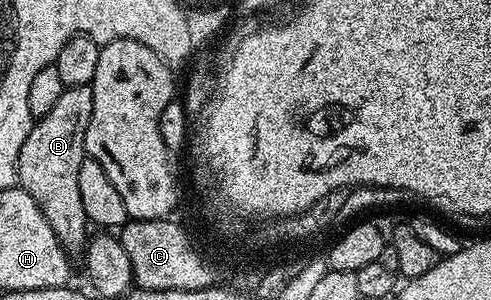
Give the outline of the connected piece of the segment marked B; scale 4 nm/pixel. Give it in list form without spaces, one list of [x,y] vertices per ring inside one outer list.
[[[90,84],[84,86],[63,87],[56,106],[48,110],[48,114],[37,117],[31,123],[28,138],[24,138],[24,146],[20,146],[18,159],[17,187],[23,188],[34,199],[36,206],[40,206],[40,214],[48,218],[48,226],[60,242],[60,246],[67,254],[81,253],[86,247],[88,239],[88,221],[86,218],[86,198],[84,195],[84,165],[88,159],[86,154],[86,131],[88,122],[92,118],[92,98],[94,90]]]

